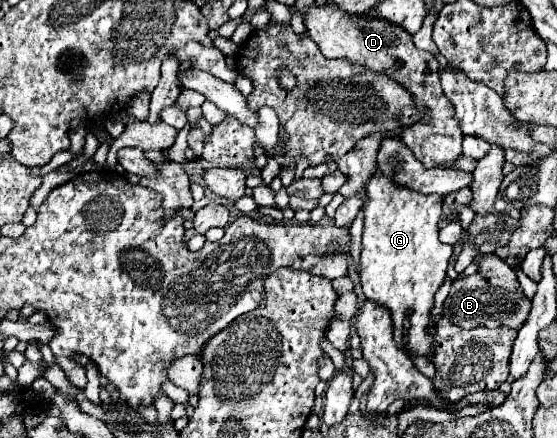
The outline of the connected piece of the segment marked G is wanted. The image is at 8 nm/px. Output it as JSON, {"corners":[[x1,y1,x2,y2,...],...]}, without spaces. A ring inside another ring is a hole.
{"corners":[[375,174,365,188,369,200,365,204,365,228,363,228,363,250,361,250,361,286,367,296,367,300,389,308,391,320,393,320,393,338,397,348,401,348,405,354,423,356,427,360,433,360,435,350,435,320,431,316,433,310,433,296,441,288,447,272,449,256,453,254,453,246,443,244,439,240,439,218,441,218,441,206,443,198,439,194,421,194,413,192,403,186,395,186,393,182,385,180,383,174],[409,318,409,332,405,334,403,322]]}

